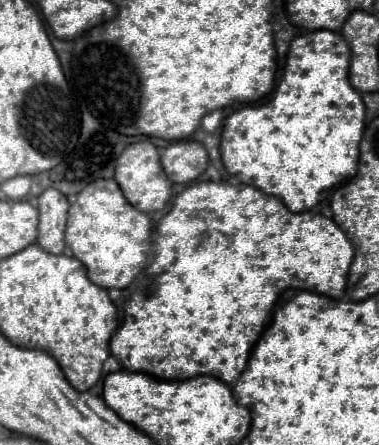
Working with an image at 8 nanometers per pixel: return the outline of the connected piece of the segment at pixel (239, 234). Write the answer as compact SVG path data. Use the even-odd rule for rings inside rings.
M197 182L175 198L171 212L157 226L155 260L131 284L125 320L109 342L111 354L123 368L161 380L187 380L209 374L231 384L247 366L247 356L263 328L267 328L271 308L281 292L299 288L335 300L343 296L347 270L353 262L349 238L333 220L320 213L293 214L281 202L247 184L233 186L229 182Z

